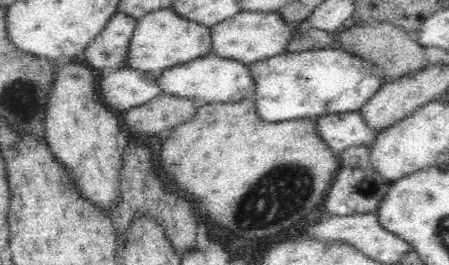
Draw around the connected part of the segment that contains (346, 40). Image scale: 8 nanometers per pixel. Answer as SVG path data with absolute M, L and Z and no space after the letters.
M390 22L355 24L350 29L341 29L337 36L337 47L346 53L358 56L367 65L380 68L382 84L400 79L408 74L422 71L428 64L424 47L413 37L412 33Z

